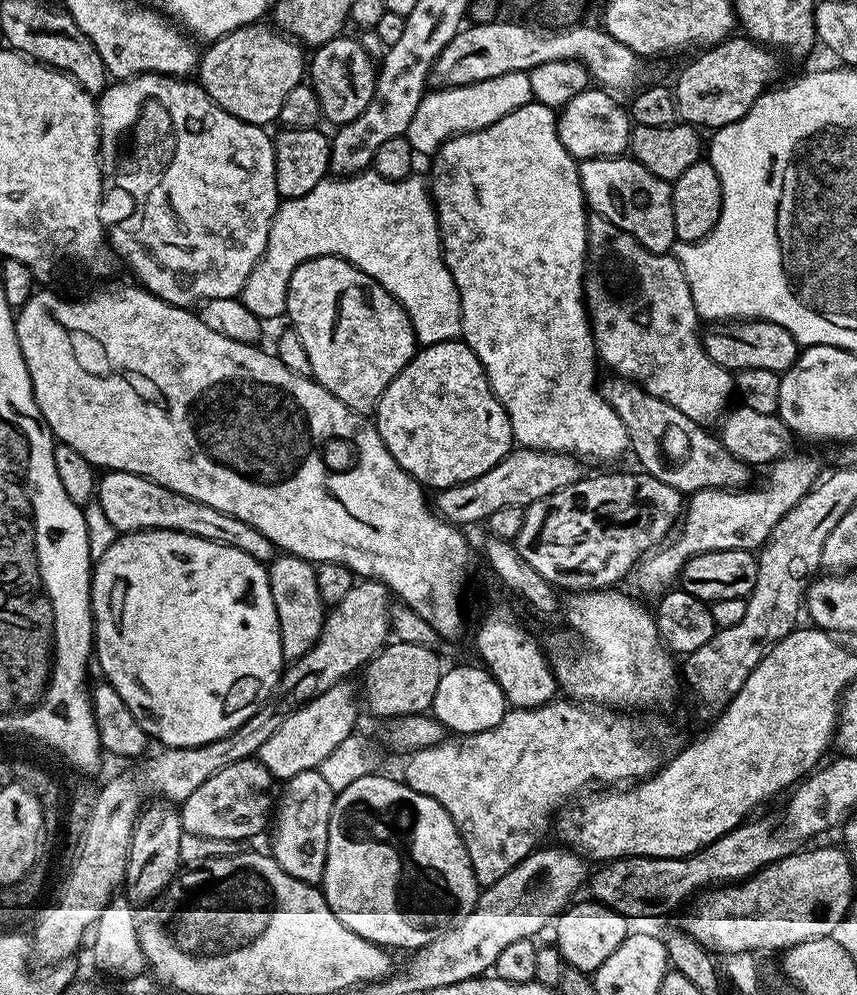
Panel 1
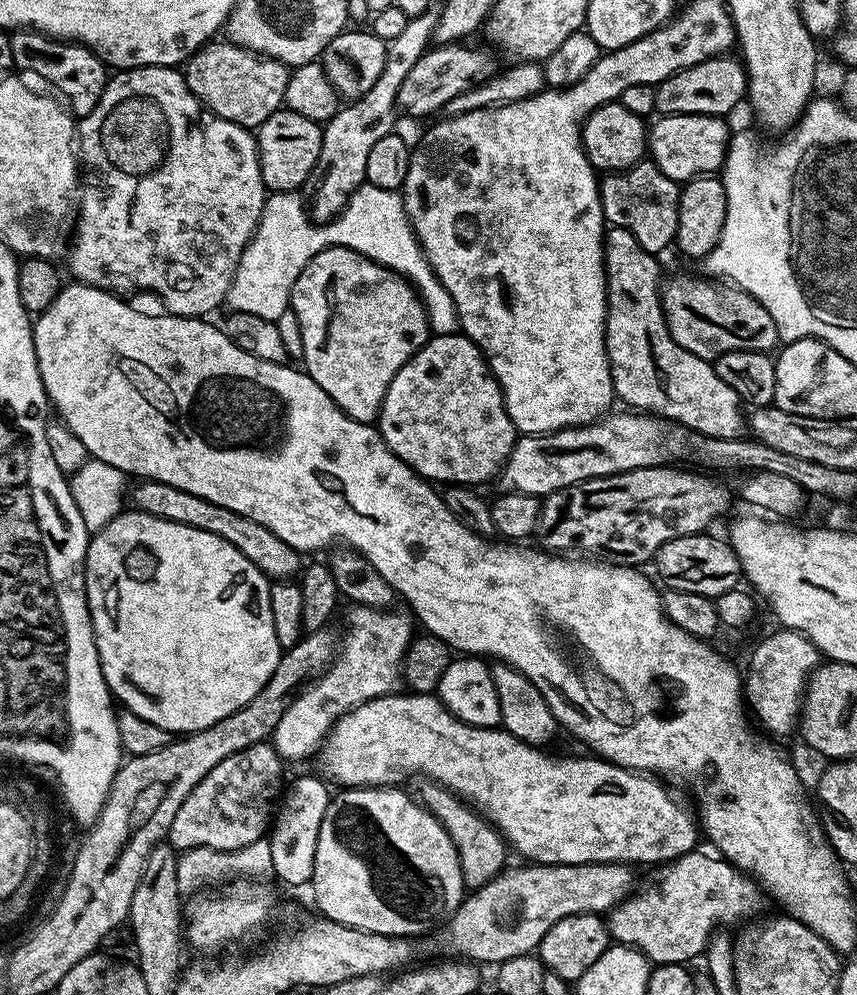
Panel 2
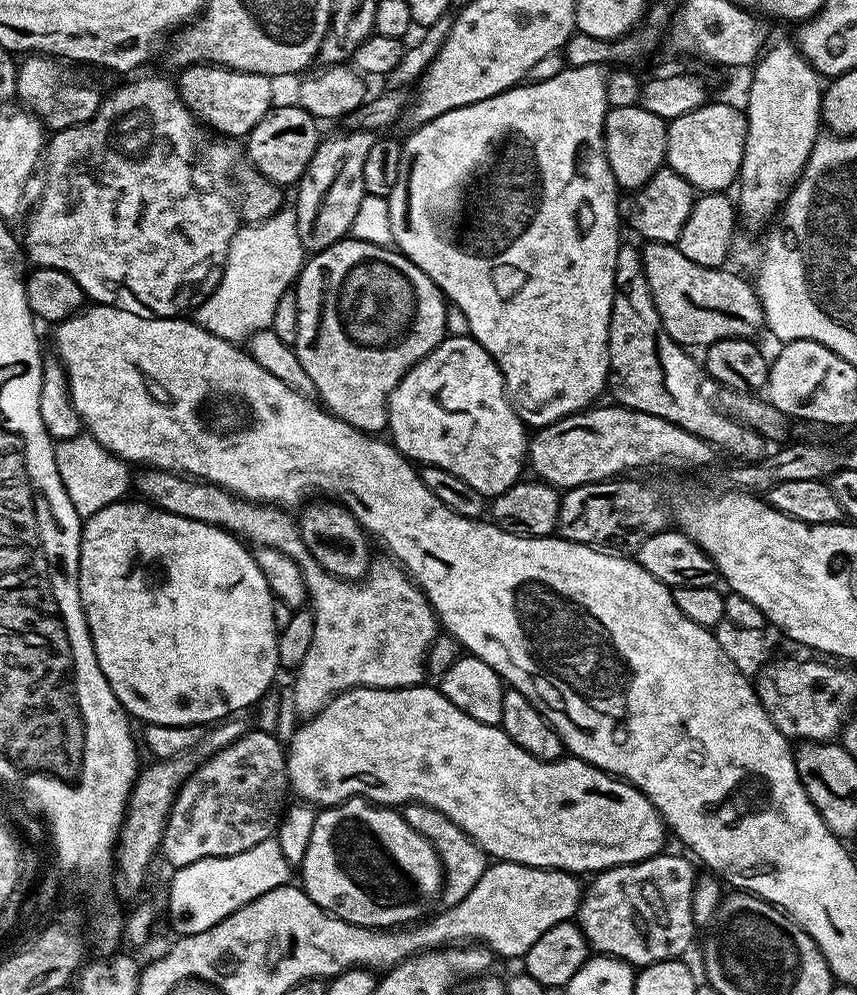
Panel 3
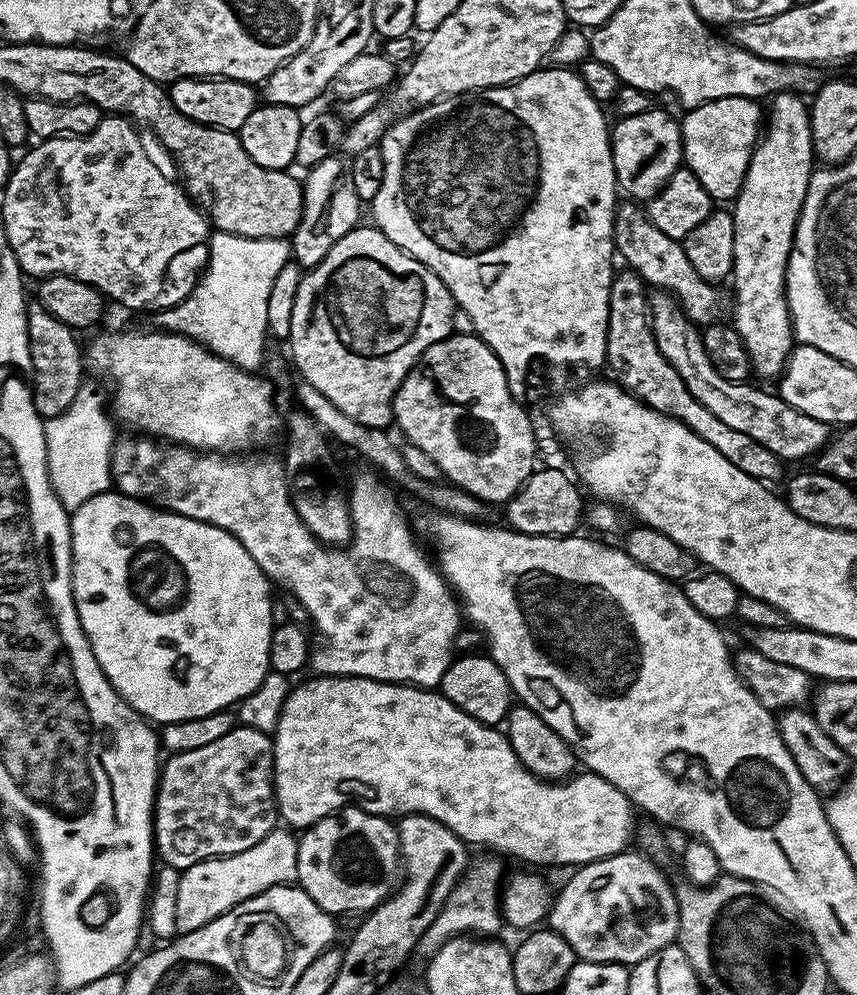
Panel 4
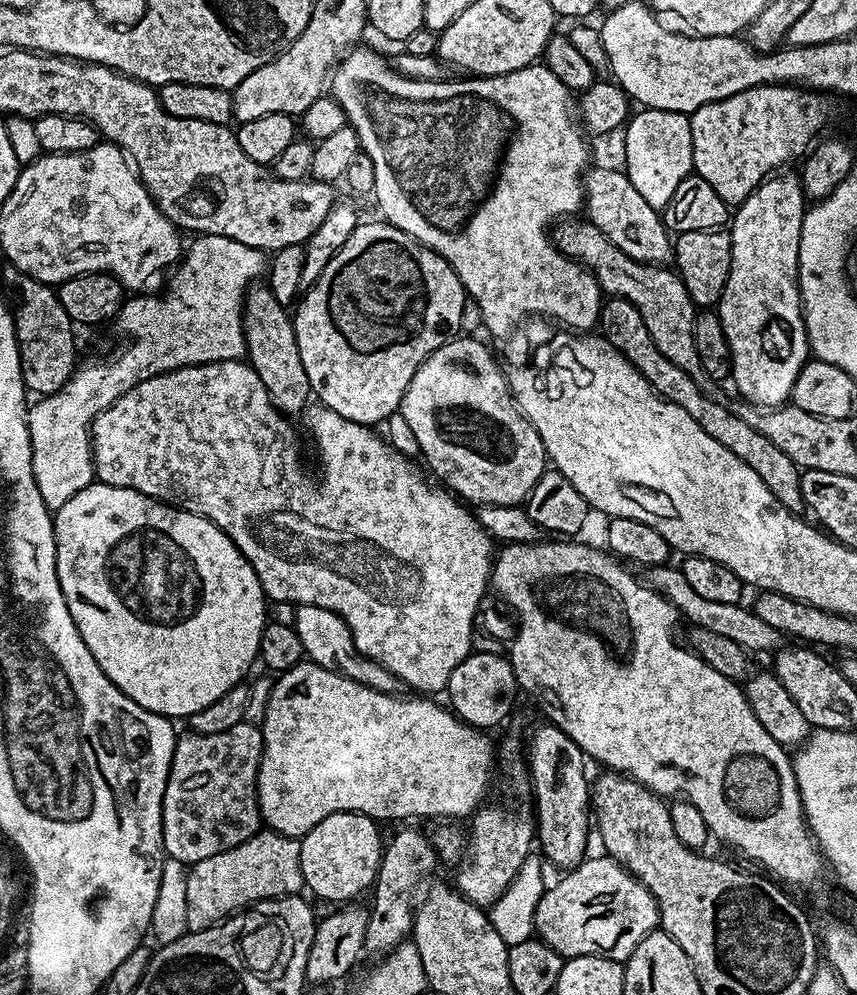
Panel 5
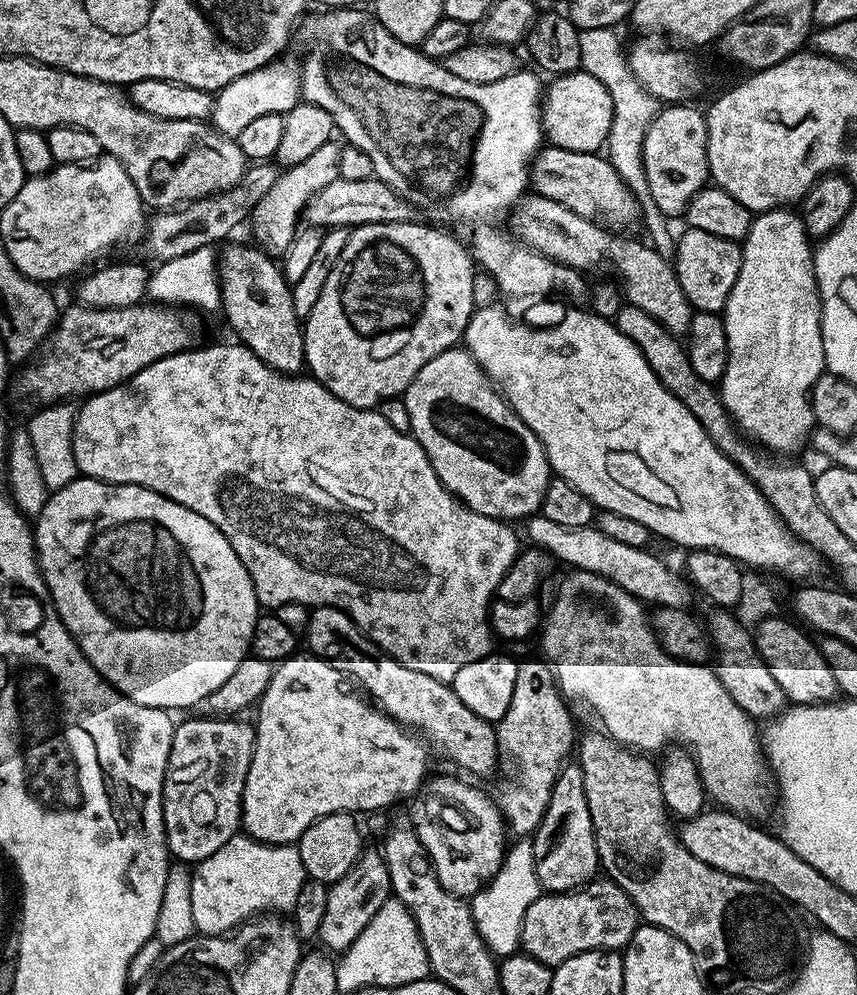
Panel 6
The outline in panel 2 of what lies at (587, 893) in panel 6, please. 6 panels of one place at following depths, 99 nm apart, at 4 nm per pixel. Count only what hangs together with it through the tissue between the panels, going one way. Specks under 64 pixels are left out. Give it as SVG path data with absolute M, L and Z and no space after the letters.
M700 851L665 863L659 869L660 877L646 885L644 892L637 891L607 913L608 935L615 943L636 948L656 966L687 965L705 951L719 924L740 924L759 910L762 892L756 881L736 871L727 860Z

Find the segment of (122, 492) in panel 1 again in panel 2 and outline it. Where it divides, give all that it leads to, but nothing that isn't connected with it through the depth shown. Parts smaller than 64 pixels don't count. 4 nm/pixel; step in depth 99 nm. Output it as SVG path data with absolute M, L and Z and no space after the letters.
M145 479L137 484L140 485L137 488L135 485L130 500L131 503L132 500L136 503L133 505L139 511L154 514L158 518L182 522L186 526L194 526L198 530L206 530L210 534L218 534L223 540L233 544L242 554L246 554L246 558L250 558L250 562L254 562L254 566L258 566L258 570L262 575L267 576L269 581L292 580L299 577L302 571L301 553L296 552L294 546L286 546L286 542L282 542L282 538L278 538L278 534L274 534L274 530L266 530L266 526L262 526L242 514L234 514L230 510L226 510L226 506L206 502L202 498L198 498L198 494L190 494L186 490L178 490L174 486L166 486L157 480Z

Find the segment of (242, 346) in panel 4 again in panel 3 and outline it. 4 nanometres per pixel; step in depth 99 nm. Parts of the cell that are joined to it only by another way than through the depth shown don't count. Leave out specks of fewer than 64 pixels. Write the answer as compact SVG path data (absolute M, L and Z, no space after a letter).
M285 206L272 215L269 220L261 220L258 224L245 223L234 234L230 242L228 256L224 259L220 281L216 289L200 304L194 315L195 323L201 324L210 334L228 340L237 346L248 342L256 332L272 327L274 310L278 310L278 302L282 294L286 294L295 285L300 271L306 263L306 249L298 234L298 222L295 211Z

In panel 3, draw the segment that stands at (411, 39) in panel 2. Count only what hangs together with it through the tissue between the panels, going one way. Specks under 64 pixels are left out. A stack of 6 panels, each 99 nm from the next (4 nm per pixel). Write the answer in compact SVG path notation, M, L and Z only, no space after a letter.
M344 130L341 136L321 139L316 147L314 158L298 185L300 193L294 203L298 234L309 253L326 250L351 233L366 195L362 170L373 139L373 133L368 130Z

